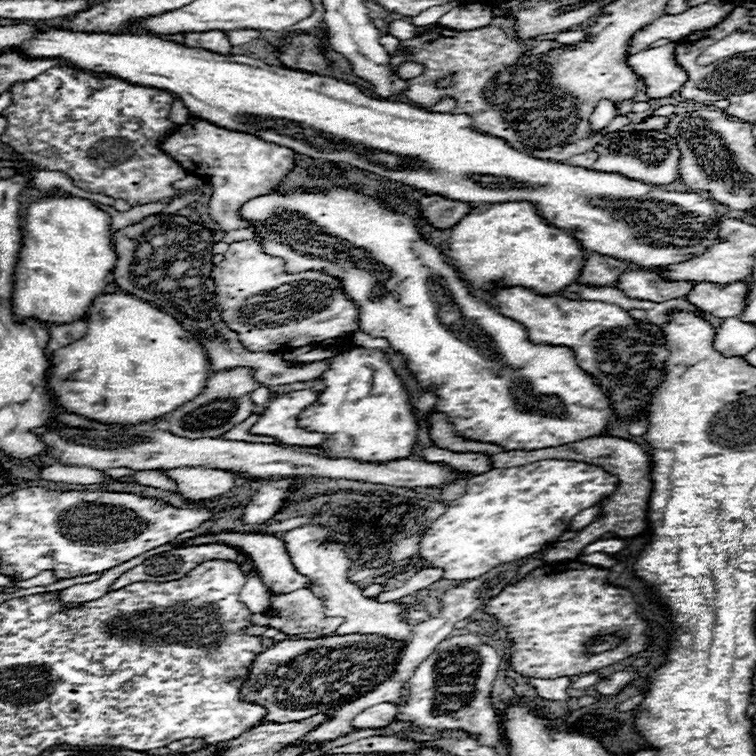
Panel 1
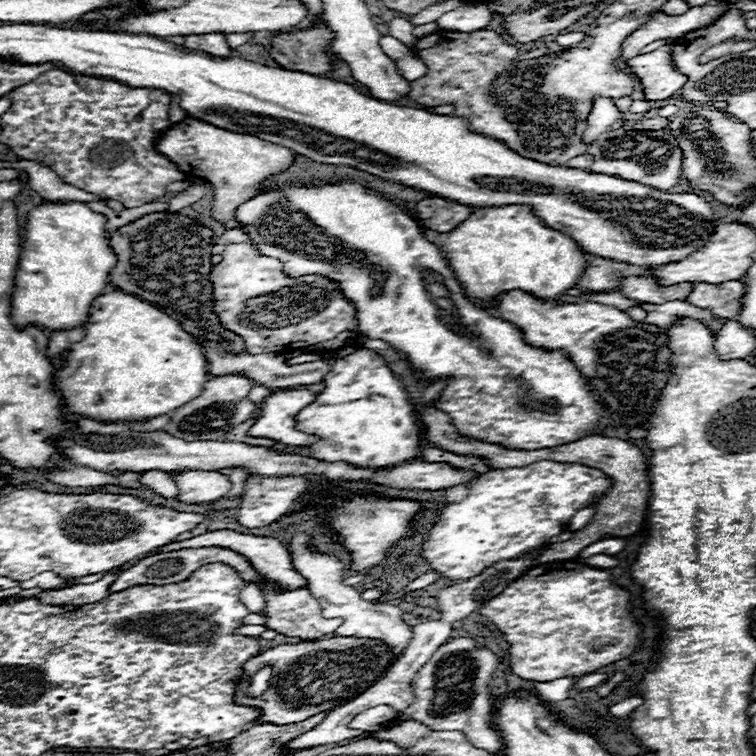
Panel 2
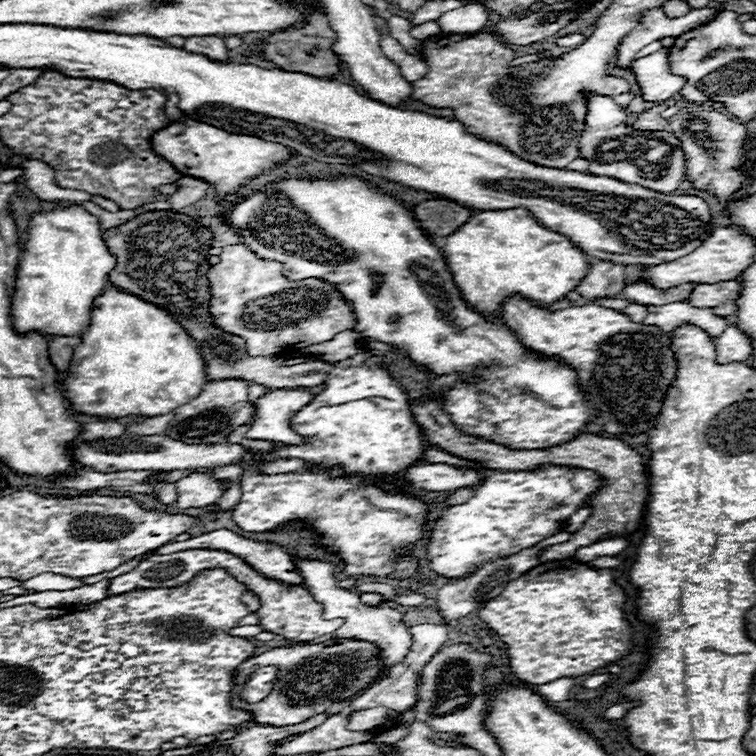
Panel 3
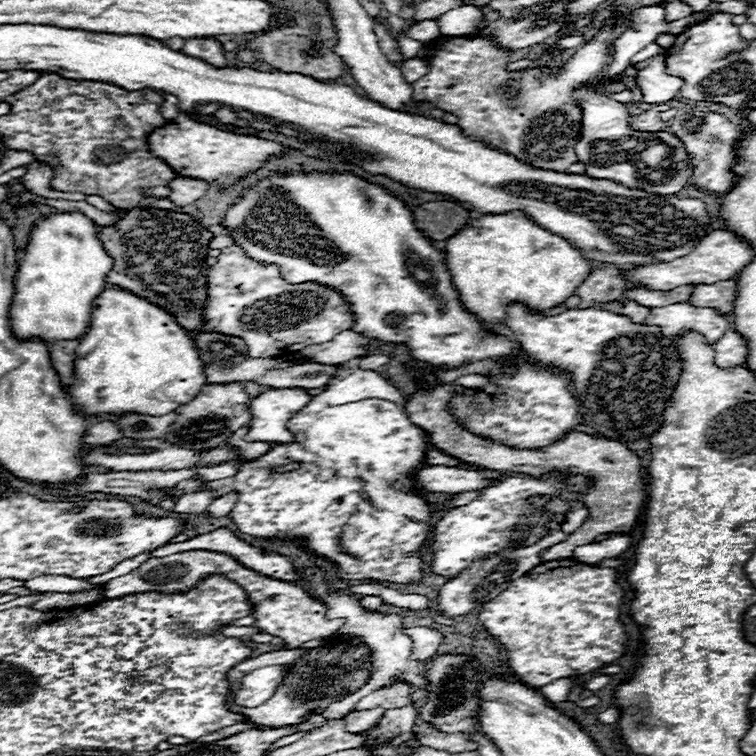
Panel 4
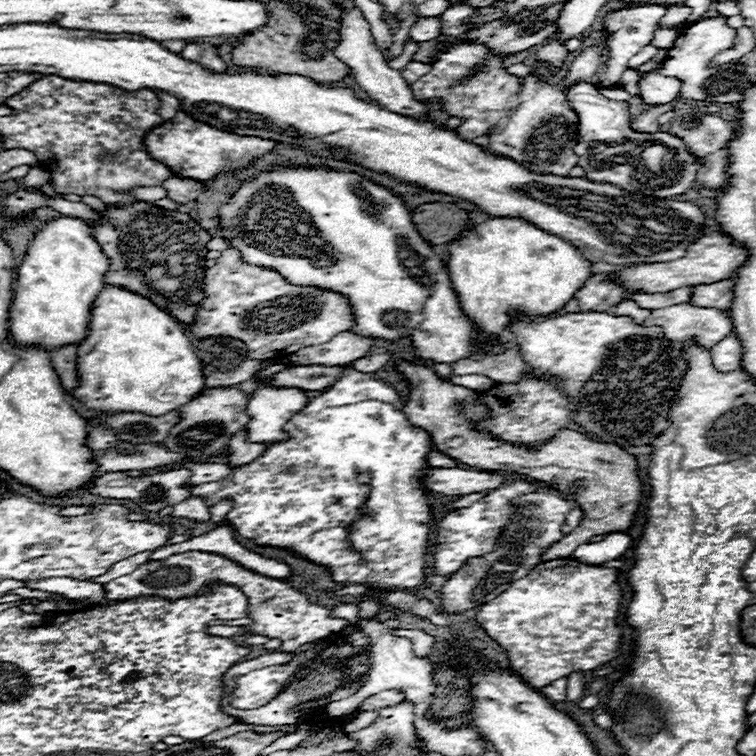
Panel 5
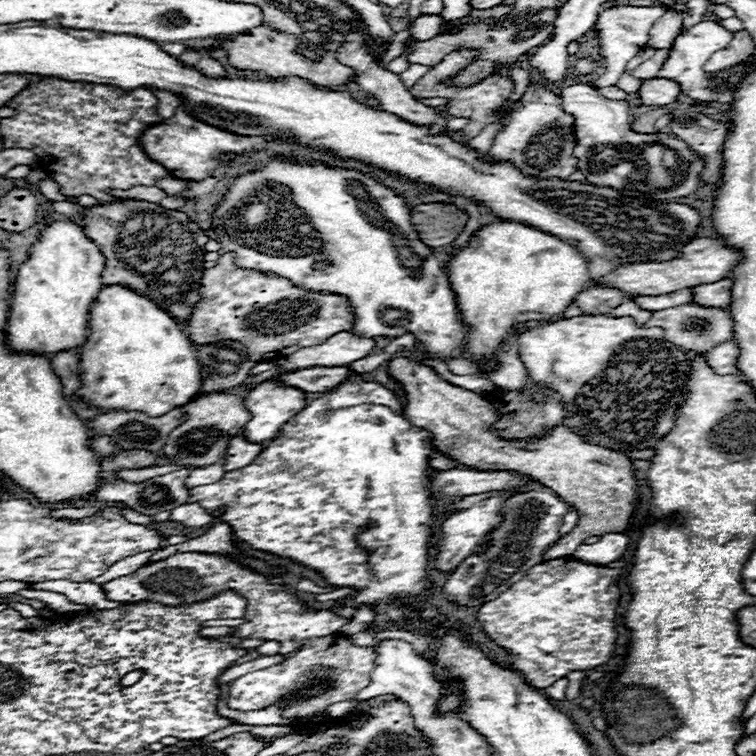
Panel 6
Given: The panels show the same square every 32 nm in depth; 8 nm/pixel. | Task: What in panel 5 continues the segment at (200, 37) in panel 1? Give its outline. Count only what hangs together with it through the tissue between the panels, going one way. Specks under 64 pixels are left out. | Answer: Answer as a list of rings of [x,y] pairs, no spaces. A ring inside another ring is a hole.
[[[186,44],[182,50],[182,58],[196,62],[210,72],[222,74],[226,70],[226,64],[222,62],[220,56],[216,56],[216,46],[212,44]]]

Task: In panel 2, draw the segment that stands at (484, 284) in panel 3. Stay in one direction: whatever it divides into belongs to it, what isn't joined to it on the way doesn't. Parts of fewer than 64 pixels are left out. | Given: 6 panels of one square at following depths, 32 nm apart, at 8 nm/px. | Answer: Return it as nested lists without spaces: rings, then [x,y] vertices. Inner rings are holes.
[[[528,206],[476,208],[448,234],[442,252],[456,280],[468,292],[466,296],[484,308],[492,308],[492,302],[510,290],[522,290],[546,302],[556,300],[578,284],[588,266],[582,248],[566,234],[542,226]]]

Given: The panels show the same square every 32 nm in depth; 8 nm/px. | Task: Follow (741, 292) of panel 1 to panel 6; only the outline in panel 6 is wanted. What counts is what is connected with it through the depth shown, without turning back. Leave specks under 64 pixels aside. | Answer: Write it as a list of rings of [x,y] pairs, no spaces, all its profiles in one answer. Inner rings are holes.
[[[724,278],[712,284],[700,284],[692,288],[694,304],[700,306],[716,306],[716,308],[728,308],[732,302],[732,280]]]

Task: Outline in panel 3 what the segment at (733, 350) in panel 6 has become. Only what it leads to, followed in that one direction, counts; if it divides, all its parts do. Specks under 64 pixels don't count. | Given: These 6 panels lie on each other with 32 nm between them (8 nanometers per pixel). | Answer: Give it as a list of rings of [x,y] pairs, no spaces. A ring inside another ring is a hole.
[[[730,324],[720,338],[714,340],[716,348],[716,362],[718,364],[732,364],[732,362],[746,362],[752,354],[750,338],[744,336],[736,324]]]

